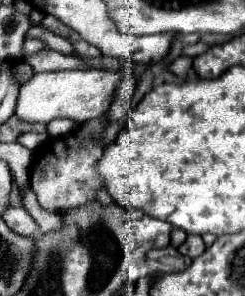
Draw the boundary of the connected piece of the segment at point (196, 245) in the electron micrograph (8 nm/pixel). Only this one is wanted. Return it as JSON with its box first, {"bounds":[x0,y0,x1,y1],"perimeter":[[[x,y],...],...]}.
{"bounds":[177,236,205,258],"perimeter":[[[187,236],[187,240],[177,250],[189,258],[197,258],[205,252],[205,244],[201,236]]]}

